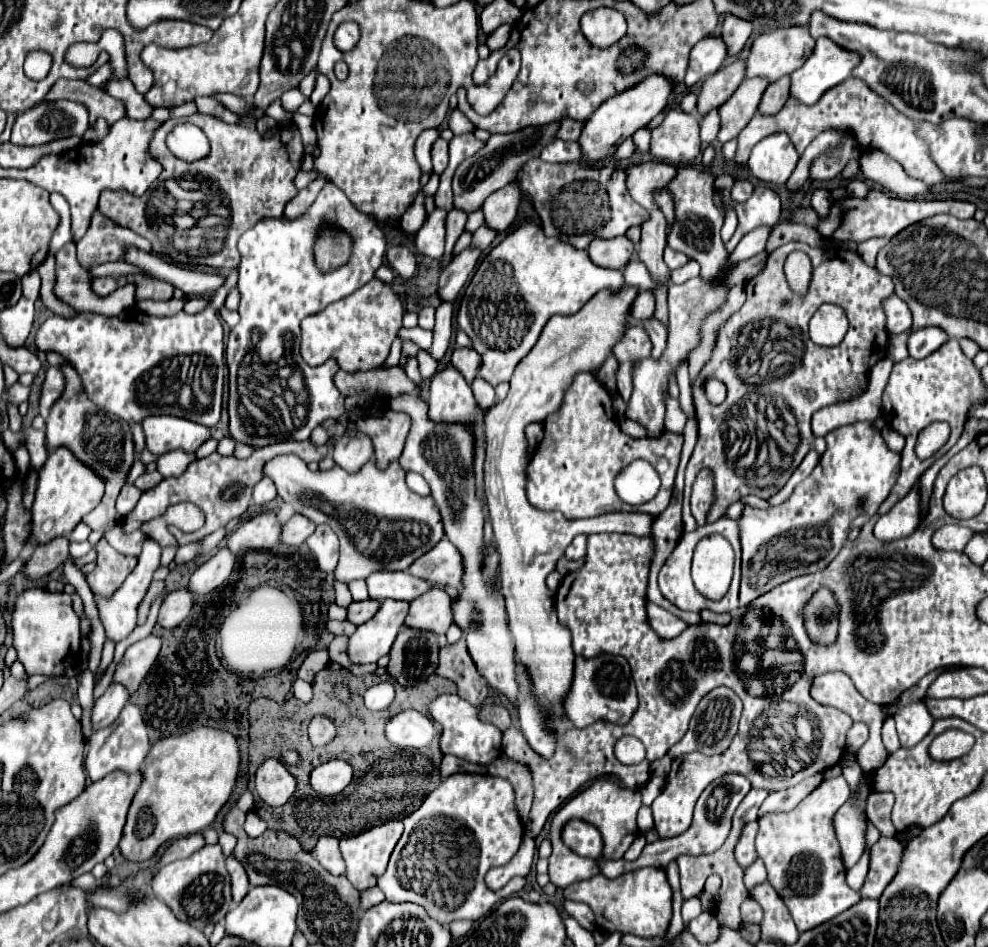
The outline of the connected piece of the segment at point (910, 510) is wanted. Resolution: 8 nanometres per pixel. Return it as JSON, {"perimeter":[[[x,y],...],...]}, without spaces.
{"perimeter":[[[920,483],[914,485],[914,489],[900,499],[886,515],[882,515],[874,525],[874,535],[880,541],[894,541],[910,535],[918,523],[920,515],[920,495],[918,495]]]}

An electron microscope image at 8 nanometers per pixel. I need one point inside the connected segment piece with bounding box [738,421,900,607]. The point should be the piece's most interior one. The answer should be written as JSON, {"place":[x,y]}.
{"place":[801,536]}

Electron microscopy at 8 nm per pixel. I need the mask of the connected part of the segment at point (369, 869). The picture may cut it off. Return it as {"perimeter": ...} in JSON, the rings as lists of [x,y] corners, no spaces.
{"perimeter":[[[388,821],[384,825],[372,827],[368,831],[360,833],[360,835],[354,835],[354,837],[348,837],[348,839],[340,841],[340,853],[346,861],[346,877],[358,891],[370,889],[378,883],[378,879],[386,871],[390,853],[396,847],[400,835],[402,835],[402,821]]]}

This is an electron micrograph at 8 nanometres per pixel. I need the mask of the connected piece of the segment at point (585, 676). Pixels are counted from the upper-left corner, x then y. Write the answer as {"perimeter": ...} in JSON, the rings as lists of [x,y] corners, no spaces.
{"perimeter":[[[600,655],[596,659],[576,657],[574,667],[574,683],[564,701],[566,715],[576,727],[588,727],[596,721],[606,721],[612,725],[626,725],[634,711],[638,709],[636,685],[630,673],[630,665],[624,657],[616,655]]]}

